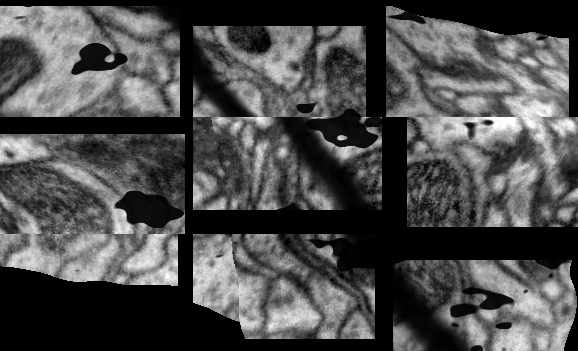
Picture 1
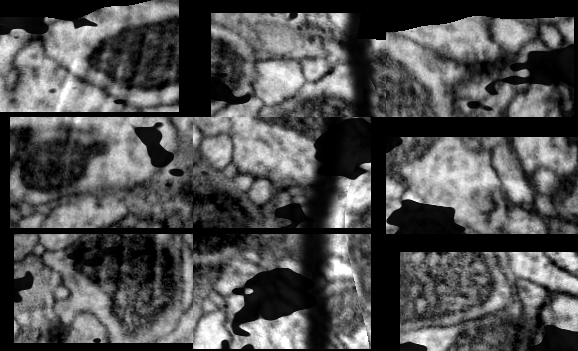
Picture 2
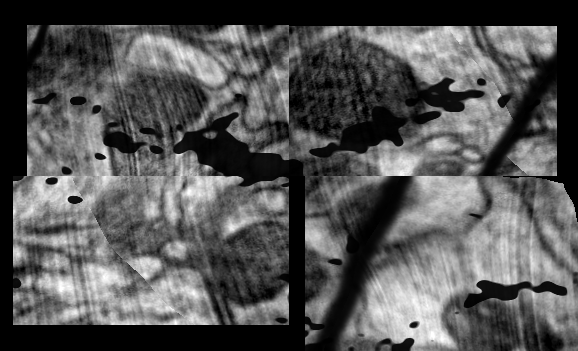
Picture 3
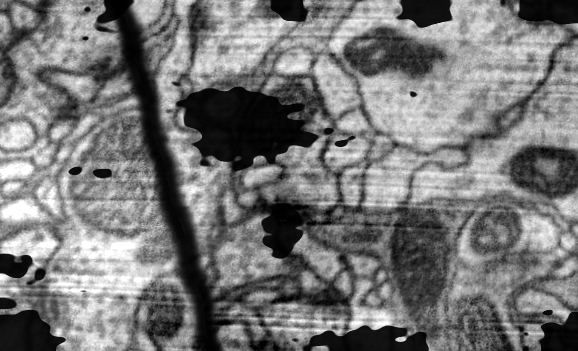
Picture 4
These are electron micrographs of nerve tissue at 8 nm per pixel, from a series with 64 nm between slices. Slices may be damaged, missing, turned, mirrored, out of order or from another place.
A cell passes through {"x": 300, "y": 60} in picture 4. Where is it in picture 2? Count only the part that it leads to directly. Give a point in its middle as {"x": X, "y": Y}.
{"x": 314, "y": 69}

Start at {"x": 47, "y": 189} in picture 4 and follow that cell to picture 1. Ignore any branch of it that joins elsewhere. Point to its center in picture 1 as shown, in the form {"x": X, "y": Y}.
{"x": 476, "y": 335}

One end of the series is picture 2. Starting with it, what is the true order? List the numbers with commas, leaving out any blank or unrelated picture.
2, 1, 3, 4

